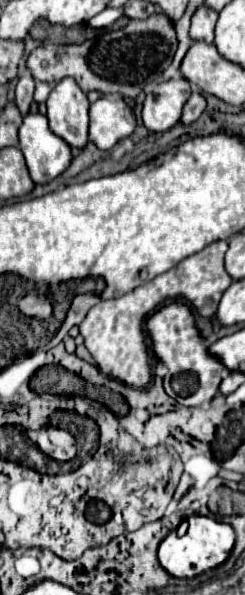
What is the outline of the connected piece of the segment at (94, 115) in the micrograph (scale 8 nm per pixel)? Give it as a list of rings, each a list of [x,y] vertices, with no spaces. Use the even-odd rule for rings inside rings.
[[[103,96],[89,108],[89,140],[99,150],[113,148],[119,140],[131,136],[135,130],[135,114],[121,100]]]

